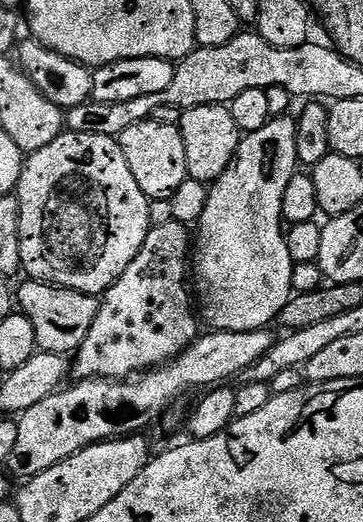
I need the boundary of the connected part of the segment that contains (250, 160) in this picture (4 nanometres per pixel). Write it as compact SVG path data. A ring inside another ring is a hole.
M286 114L273 119L263 130L250 132L244 137L237 151L237 158L223 175L214 180L209 190L209 201L207 210L203 210L203 218L199 225L199 231L195 236L195 296L205 307L205 316L210 320L214 329L223 332L246 332L256 328L264 328L272 325L280 317L283 306L287 306L290 296L294 295L293 291L293 259L287 239L286 229L283 227L283 193L287 191L287 182L291 182L293 176L298 175L299 161L297 158L297 126L292 115Z

